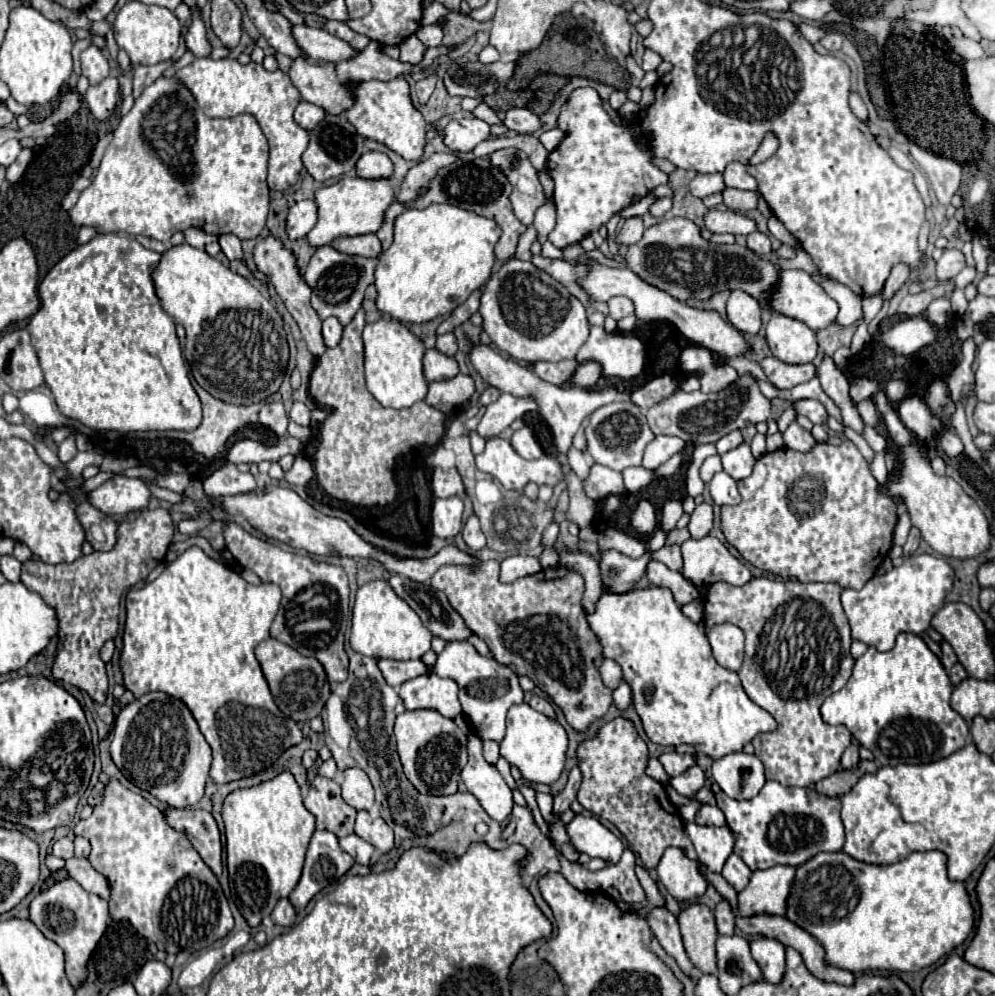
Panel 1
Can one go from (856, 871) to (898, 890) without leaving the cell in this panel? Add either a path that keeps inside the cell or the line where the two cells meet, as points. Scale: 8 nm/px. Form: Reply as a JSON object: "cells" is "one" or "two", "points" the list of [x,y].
{"cells":"one","points":[[872,896]]}

